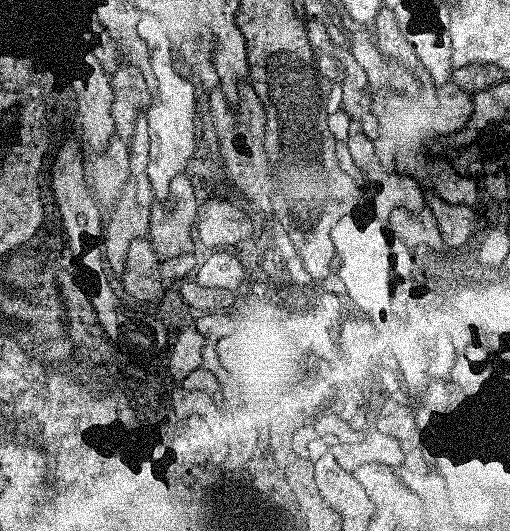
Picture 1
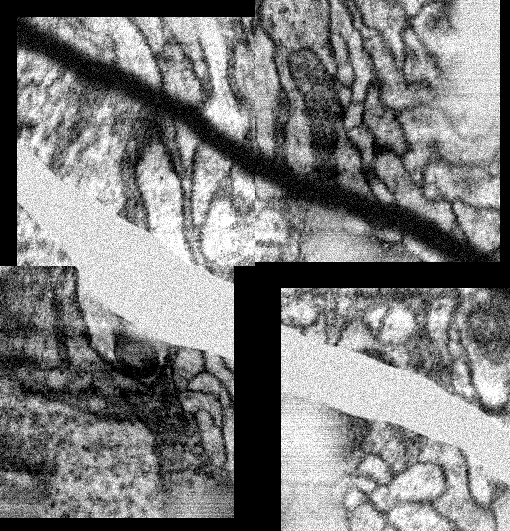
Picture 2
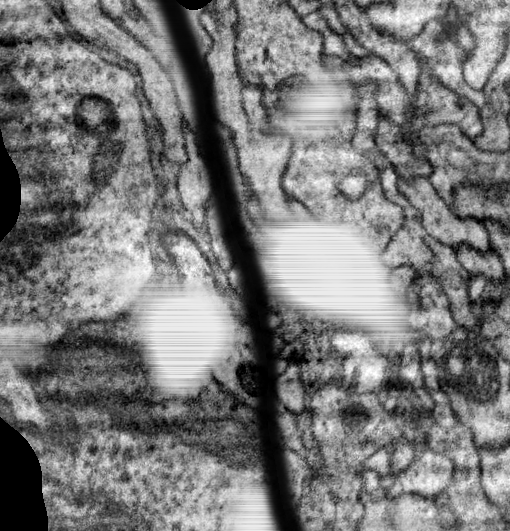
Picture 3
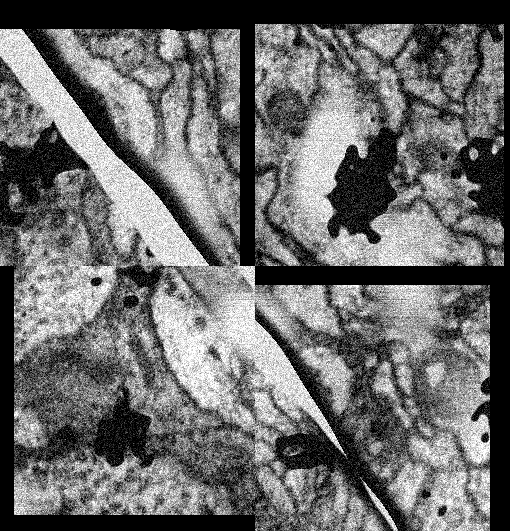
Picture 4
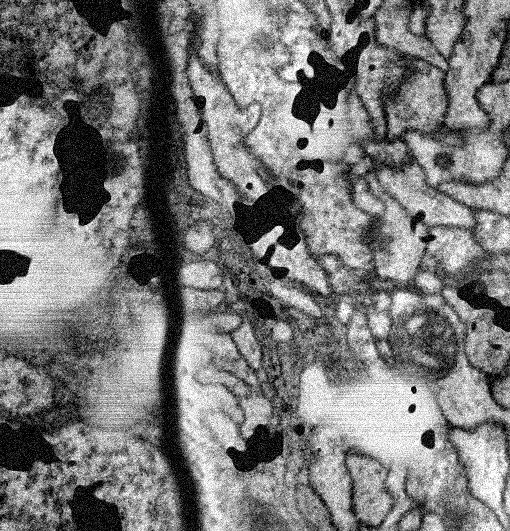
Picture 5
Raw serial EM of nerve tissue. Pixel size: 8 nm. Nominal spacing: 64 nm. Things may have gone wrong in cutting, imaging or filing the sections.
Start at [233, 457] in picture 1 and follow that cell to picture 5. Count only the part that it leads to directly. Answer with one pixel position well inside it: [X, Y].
[258, 408]

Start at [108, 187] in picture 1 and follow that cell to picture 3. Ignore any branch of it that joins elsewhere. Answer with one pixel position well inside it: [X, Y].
[196, 185]

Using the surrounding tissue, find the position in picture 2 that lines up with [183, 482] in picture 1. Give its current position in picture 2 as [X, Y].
[183, 483]

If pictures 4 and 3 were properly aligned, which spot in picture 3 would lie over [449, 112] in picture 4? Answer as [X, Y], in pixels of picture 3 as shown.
[465, 101]

